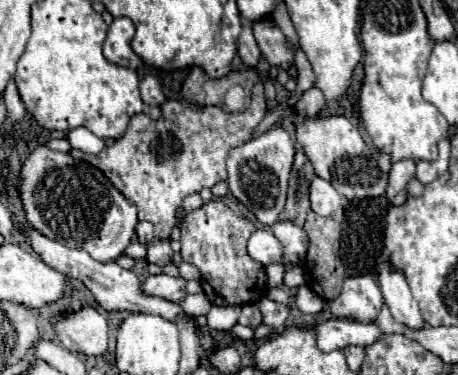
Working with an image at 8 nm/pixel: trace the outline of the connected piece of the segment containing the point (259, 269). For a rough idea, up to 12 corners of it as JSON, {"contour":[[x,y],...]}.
{"contour":[[210,200],[180,228],[182,260],[214,306],[254,304],[268,276],[256,226]]}

